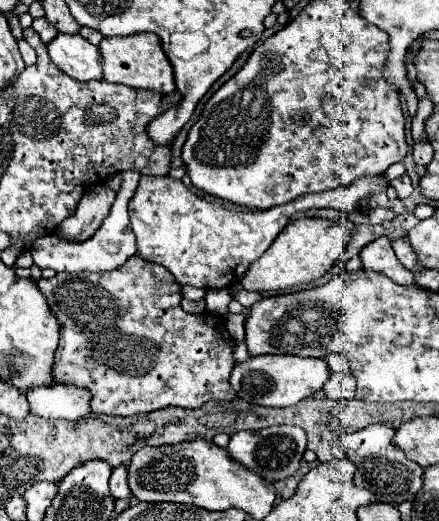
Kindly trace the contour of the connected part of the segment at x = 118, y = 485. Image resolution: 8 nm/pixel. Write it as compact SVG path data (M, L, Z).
M118 466L118 468L114 468L114 472L112 472L112 476L110 476L110 494L114 496L114 500L128 500L128 502L132 502L132 492L130 492L130 488L128 488L128 484L126 484L126 468L124 466Z

